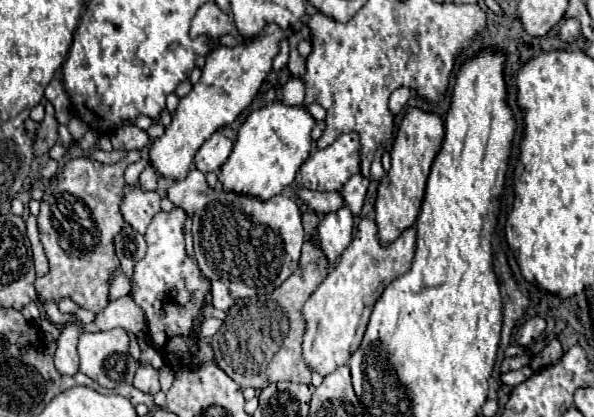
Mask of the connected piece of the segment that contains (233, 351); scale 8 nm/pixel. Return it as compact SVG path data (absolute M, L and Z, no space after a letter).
M306 212L302 216L306 242L302 248L302 258L292 276L268 296L238 300L234 308L228 310L222 330L212 336L216 364L240 386L240 388L266 388L274 382L298 382L310 384L310 370L302 364L302 304L312 296L312 292L322 284L328 274L328 262L322 250L310 242L310 236L318 228L318 216Z

